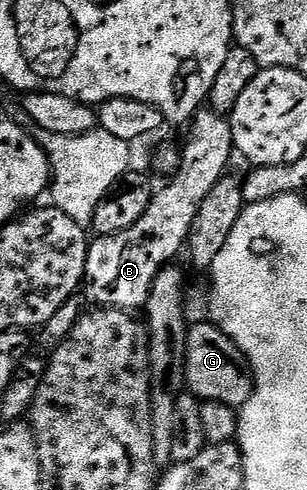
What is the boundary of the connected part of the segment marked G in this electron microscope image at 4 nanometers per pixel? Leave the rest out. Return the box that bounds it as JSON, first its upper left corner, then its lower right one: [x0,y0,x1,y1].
[185,322,254,409]

